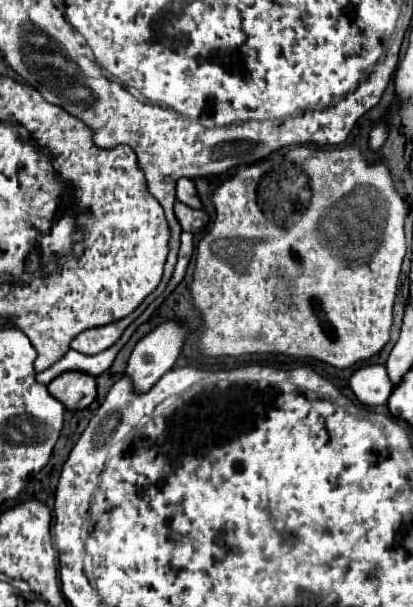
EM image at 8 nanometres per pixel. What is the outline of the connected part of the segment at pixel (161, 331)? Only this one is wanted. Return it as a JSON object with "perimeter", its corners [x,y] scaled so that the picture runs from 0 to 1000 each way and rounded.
{"perimeter":[[[397,530],[387,534],[378,544],[368,544],[363,550],[354,550],[334,567],[329,573],[320,577],[315,590],[310,590],[310,603],[305,603],[305,619],[320,626],[320,636],[324,636],[324,646],[329,649],[349,649],[358,646],[416,603],[421,596],[431,593],[436,586],[436,577],[441,577],[441,567],[450,560],[450,550],[455,544],[436,534],[436,530]]]}

